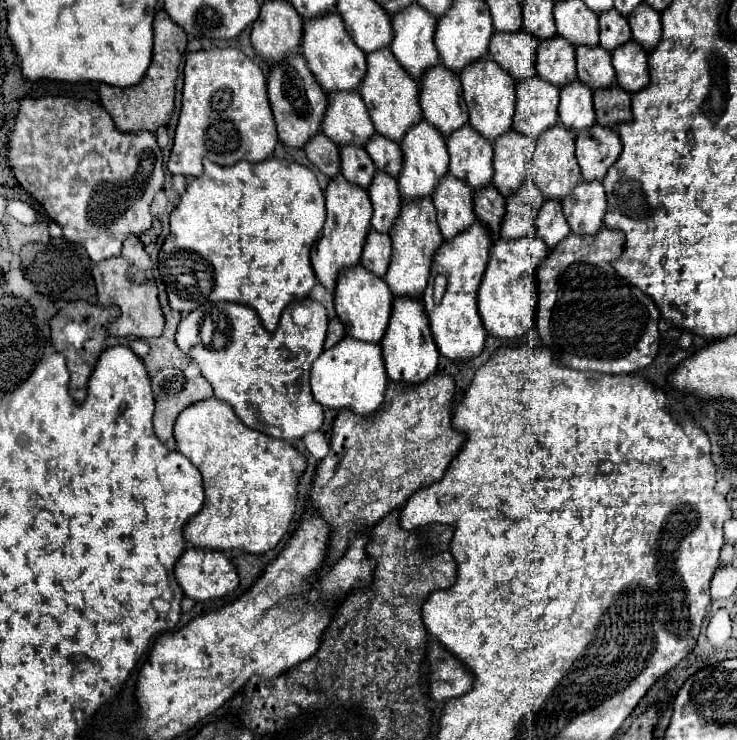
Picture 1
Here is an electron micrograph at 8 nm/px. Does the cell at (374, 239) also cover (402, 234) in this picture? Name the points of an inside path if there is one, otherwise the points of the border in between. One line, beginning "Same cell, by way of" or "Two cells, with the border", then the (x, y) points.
Two cells, with the border (384, 277), (387, 273), (392, 254), (392, 240), (390, 235)

